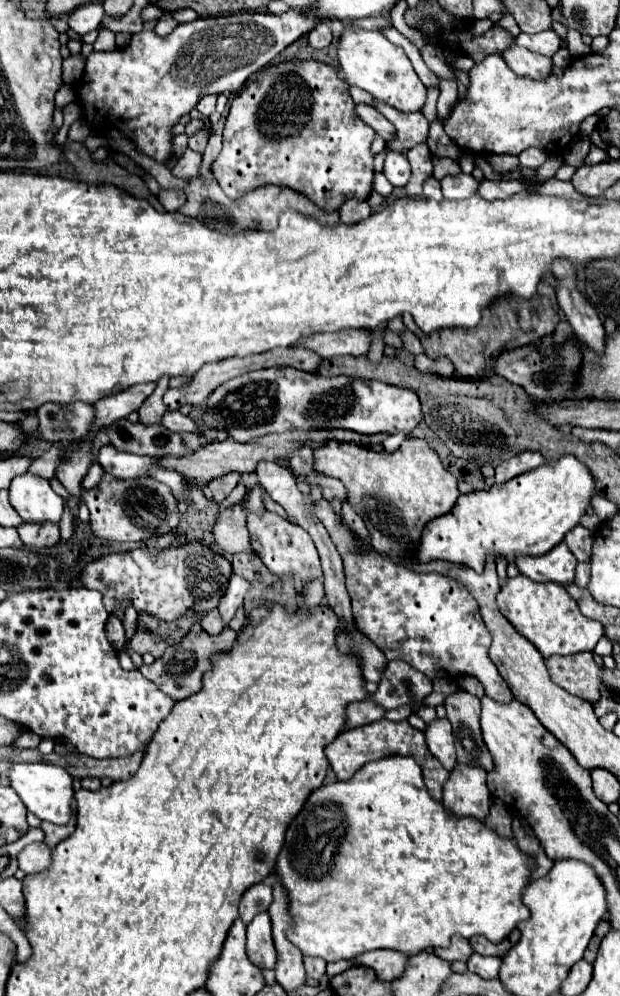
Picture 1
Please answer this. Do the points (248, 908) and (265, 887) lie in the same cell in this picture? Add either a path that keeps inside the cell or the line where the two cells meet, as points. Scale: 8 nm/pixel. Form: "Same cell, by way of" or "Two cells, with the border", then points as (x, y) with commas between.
Same cell, by way of (251, 894)

